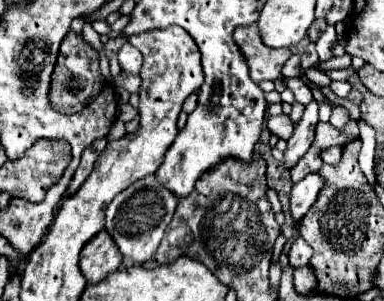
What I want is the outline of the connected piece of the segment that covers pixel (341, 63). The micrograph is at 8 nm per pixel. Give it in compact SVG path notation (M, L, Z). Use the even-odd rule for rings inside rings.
M344 54L340 57L333 57L331 61L327 61L327 63L319 63L319 67L322 70L335 70L335 69L347 69L347 67L351 67L352 58L350 55Z

